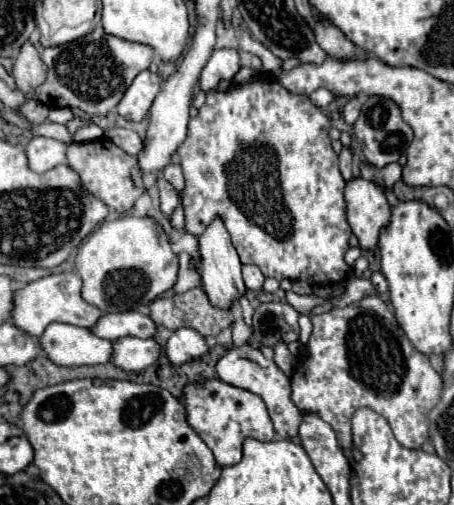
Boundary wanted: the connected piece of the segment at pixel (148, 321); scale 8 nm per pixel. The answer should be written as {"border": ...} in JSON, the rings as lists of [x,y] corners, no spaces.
{"border":[[[119,312],[119,314],[105,314],[95,324],[93,332],[107,340],[117,340],[125,336],[135,338],[153,338],[157,334],[157,324],[151,316],[141,312]]]}

